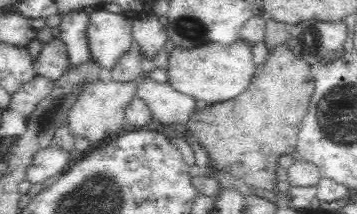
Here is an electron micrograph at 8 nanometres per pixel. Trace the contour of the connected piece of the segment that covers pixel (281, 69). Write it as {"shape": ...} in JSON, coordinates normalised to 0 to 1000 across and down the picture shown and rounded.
{"shape":[[[784,206],[762,220],[748,285],[720,313],[709,350],[709,379],[692,425],[681,425],[669,453],[641,472],[597,481],[569,495],[535,537],[535,556],[518,584],[527,621],[549,640],[560,678],[580,706],[591,780],[599,804],[641,804],[667,841],[703,879],[770,893],[776,780],[782,734],[810,724],[826,701],[835,603],[843,565],[863,528],[871,449],[880,435],[880,318],[860,285],[826,262],[810,210]]]}

